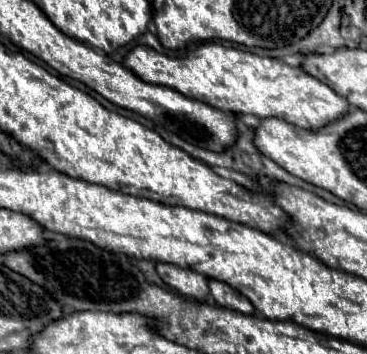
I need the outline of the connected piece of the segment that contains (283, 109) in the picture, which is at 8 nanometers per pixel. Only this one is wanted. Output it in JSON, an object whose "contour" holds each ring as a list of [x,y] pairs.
{"contour":[[[206,42],[186,58],[170,58],[152,48],[138,46],[126,56],[126,66],[144,82],[174,88],[180,94],[206,102],[218,110],[254,114],[260,118],[274,116],[306,130],[320,130],[350,112],[350,102],[344,96],[304,72],[302,66],[290,66],[248,50],[226,48],[218,42]]]}

